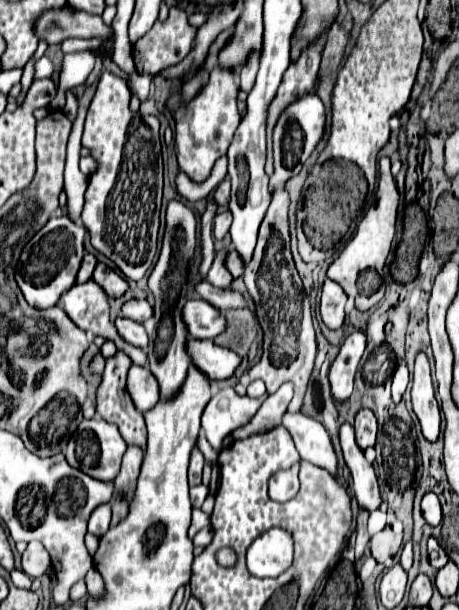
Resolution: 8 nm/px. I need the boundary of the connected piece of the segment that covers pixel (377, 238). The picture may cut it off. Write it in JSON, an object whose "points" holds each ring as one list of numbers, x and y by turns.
{"points":[[386,156,380,158,378,162,378,188,376,188,376,204,368,206,368,210,364,212,362,220,356,226,356,232,352,234,352,238,346,242,346,246,340,250,340,254,336,256,336,260,330,264,328,268,328,278,338,282,344,292,348,296,358,296,356,294,356,278,360,276,360,270,366,268,374,268,380,270,384,268,384,262,388,258,390,246,392,246,392,238,394,238,394,226,396,226,396,210,398,210,398,188,394,182,394,176,390,174,390,160]]}

